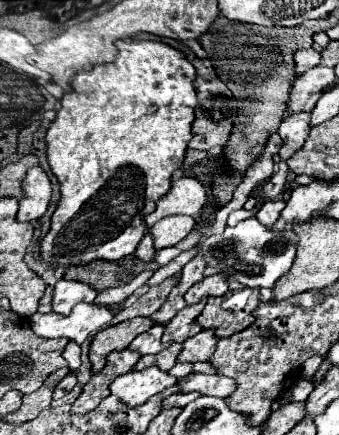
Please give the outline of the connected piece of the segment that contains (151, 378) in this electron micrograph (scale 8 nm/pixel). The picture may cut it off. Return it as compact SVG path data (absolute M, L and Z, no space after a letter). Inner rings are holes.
M148 367L142 371L130 371L128 375L120 375L112 381L110 393L116 395L124 405L138 407L146 403L150 397L166 391L176 385L178 379L158 367Z

